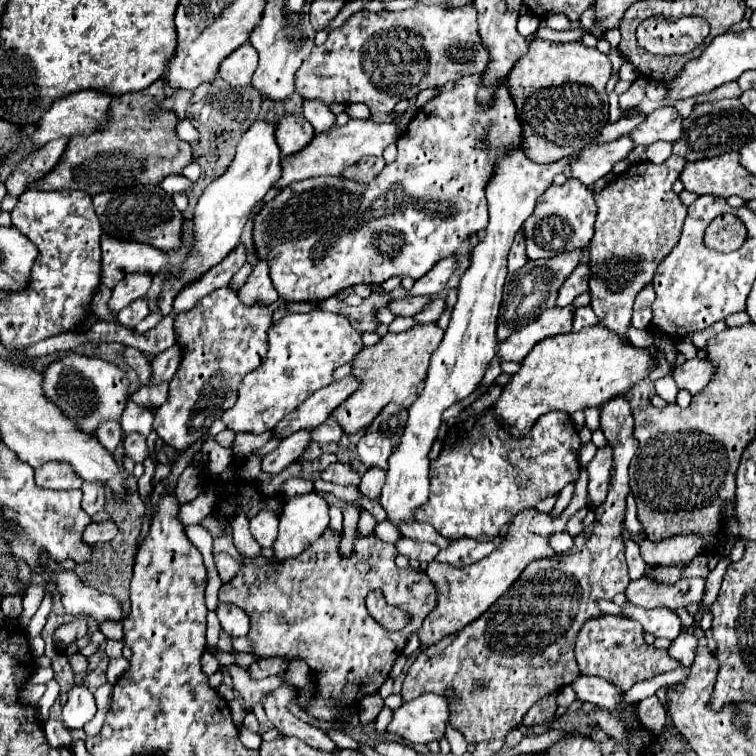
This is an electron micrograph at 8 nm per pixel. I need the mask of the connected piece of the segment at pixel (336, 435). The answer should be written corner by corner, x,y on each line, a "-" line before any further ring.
328,417
328,421
322,425
322,429
316,433
312,433
312,441
318,441
318,443
338,443
342,437
342,429
338,429
338,425
332,421
332,417

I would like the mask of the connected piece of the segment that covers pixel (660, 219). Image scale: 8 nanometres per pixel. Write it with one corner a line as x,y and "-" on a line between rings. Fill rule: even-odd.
670,155
660,165
650,161
634,163
626,173
618,175
594,195
598,217
596,233
588,245
590,307
594,309
600,325
616,333
620,339
628,339
628,325
636,295
652,283
656,267
680,239
682,223
686,219
686,205
672,191
672,185
684,165
686,159
678,155

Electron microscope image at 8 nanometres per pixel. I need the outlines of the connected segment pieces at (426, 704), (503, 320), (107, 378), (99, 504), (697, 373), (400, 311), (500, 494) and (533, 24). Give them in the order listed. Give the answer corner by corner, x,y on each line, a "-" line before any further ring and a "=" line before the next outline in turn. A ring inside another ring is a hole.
424,693
394,711
388,733
410,743
430,743
444,737
448,719
448,701
434,693
=
576,251
576,253
560,253
560,255
552,257
552,259
528,261
522,269
518,269
516,273
510,273
506,277
504,299
502,299
502,305
500,305
498,327
496,327
498,343
506,341
512,333
522,329
530,321
534,321
544,309
554,307
556,293
558,293
560,285
566,281
568,273
572,273
572,269
578,265
578,259
580,259
580,251
=
68,355
44,371
44,391
46,397
66,413
66,417
80,425
80,429
94,433
100,421
120,421
120,415
126,407
128,377
112,363
84,355
=
84,483
82,485
82,493
84,493
82,509
88,515
94,515
94,513
98,513
98,511
104,509
104,489
100,489
100,485
88,485
88,483
=
694,357
690,361
684,361
680,367
674,367
676,387
686,389
692,395
696,395
700,389
704,389
712,375
714,375
712,363
708,363
706,359
700,359
700,357
=
406,297
406,299
400,299
400,301
394,301
390,303
390,311
394,315
402,315
402,317
412,317
416,313
420,313
432,299
430,297
=
482,411
466,421
462,421
456,429
450,431
450,443
444,447
440,457
430,463
430,497
428,503
422,505
422,511
416,511
416,519
430,523
436,533
446,539
480,539
492,541
500,527
512,519
516,513
524,509
532,509
538,501
558,495
568,483
578,479
578,449
580,437
566,413
546,413
536,421
528,437
512,439
494,419
492,411
=
532,13
521,16
517,23
518,32
525,38
534,35
539,27
539,19

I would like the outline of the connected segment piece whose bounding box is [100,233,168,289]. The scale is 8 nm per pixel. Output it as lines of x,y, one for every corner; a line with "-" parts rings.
102,233
102,283
106,283
106,287
114,289
114,285
124,279
124,275
128,273
158,273
160,267
164,267
168,255
164,251
152,249
150,245
142,245
138,241
126,241
126,239
118,239
118,237
110,237
106,233

